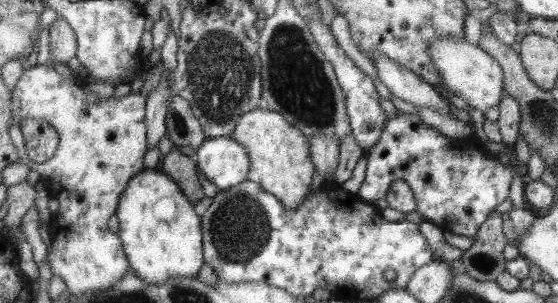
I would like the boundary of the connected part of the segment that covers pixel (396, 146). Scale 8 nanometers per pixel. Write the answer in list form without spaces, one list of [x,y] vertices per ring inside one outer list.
[[[398,110],[395,118],[387,118],[379,141],[366,152],[366,176],[359,188],[360,198],[368,202],[385,199],[392,182],[403,180],[415,193],[415,211],[423,220],[435,224],[438,233],[446,231],[466,238],[476,236],[480,225],[489,217],[488,214],[494,213],[498,204],[508,200],[510,180],[514,176],[514,170],[490,158],[490,154],[484,150],[481,138],[478,139],[478,144],[474,144],[474,140],[472,142],[462,140],[462,142],[447,137],[431,127],[419,117],[418,113],[408,114]]]

